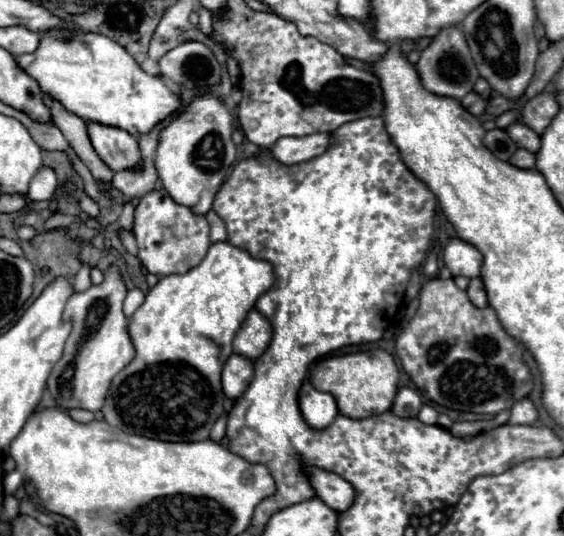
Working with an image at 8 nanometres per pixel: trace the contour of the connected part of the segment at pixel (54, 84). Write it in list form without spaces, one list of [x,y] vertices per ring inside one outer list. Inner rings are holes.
[[[49,31],[41,37],[37,51],[21,55],[17,63],[39,81],[43,93],[59,99],[81,119],[119,127],[131,135],[149,133],[181,107],[181,97],[163,77],[145,73],[123,47],[105,35],[89,31],[75,31],[73,35]]]

